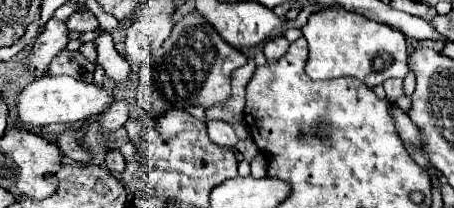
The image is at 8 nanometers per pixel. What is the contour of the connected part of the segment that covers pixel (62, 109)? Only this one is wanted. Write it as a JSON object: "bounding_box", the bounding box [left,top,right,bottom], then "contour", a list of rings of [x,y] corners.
{"bounding_box":[17,75,115,125],"contour":[[[45,75],[29,83],[17,97],[17,111],[25,125],[51,125],[51,123],[77,123],[91,117],[103,115],[115,101],[115,91],[99,87],[95,83],[85,83],[69,75],[51,77]]]}

